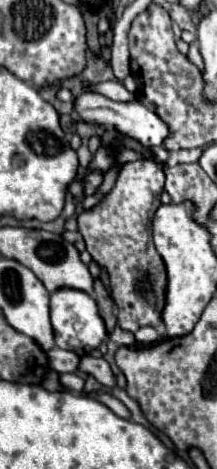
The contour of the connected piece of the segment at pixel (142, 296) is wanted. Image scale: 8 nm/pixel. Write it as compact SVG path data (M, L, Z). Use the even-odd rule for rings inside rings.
M155 161L123 163L111 193L91 211L77 217L79 233L87 243L93 261L107 271L111 297L119 307L117 323L121 329L135 333L143 325L157 327L165 305L165 265L153 245L151 221L161 205L165 173Z

